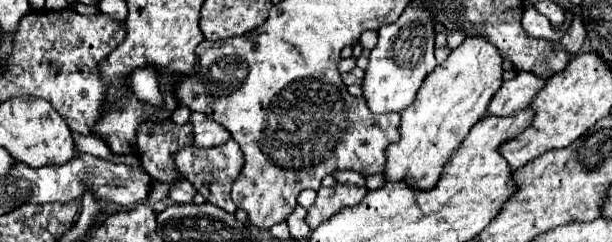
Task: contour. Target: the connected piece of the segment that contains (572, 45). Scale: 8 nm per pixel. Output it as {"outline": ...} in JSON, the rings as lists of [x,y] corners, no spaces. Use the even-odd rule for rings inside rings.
{"outline":[[[575,17],[567,29],[567,33],[563,35],[563,39],[559,41],[571,55],[577,55],[581,45],[585,41],[585,27],[583,27],[583,21],[581,17]]]}

